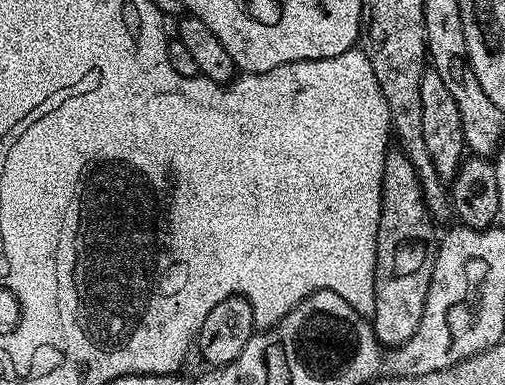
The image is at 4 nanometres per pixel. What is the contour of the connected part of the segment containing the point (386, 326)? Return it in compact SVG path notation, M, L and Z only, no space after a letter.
M394 147L384 159L382 210L376 235L376 271L374 272L374 312L372 324L379 345L403 345L420 327L428 287L432 283L434 259L438 256L435 222L420 187L418 169L412 167L405 152Z

